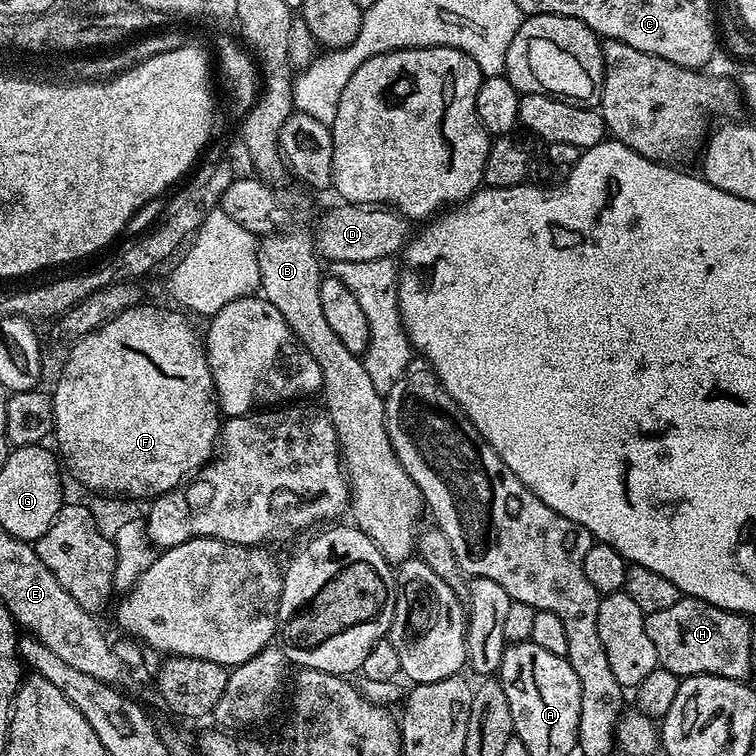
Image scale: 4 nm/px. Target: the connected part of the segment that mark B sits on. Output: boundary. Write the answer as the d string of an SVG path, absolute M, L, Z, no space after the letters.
M269 234L259 241L256 250L256 253L258 254L258 270L260 271L259 291L262 293L263 299L268 300L274 306L274 310L278 310L278 314L282 314L282 318L286 318L286 322L290 326L292 335L296 337L301 349L303 349L305 353L309 352L309 354L312 355L313 362L320 367L320 380L324 383L324 401L322 401L322 404L327 411L328 417L332 419L332 425L336 431L336 443L340 445L340 459L348 477L348 486L350 489L350 516L353 516L353 518L356 519L353 520L355 527L360 528L366 535L368 535L368 537L370 537L370 539L372 539L372 541L374 541L374 543L376 543L380 553L383 554L389 562L399 562L409 559L410 553L414 548L414 530L412 532L412 527L419 522L420 511L423 513L426 505L420 496L418 486L414 486L414 482L410 476L406 474L406 470L400 465L398 458L392 449L392 443L390 442L388 431L384 425L383 395L380 395L378 390L374 388L373 383L370 382L370 377L364 369L363 359L361 359L357 353L346 350L346 346L340 341L338 334L334 334L334 330L330 327L330 322L326 322L326 314L322 311L322 296L320 294L320 281L322 279L322 271L320 272L320 267L322 267L322 264L314 251L313 241L311 239L303 240L300 236L280 235L281 234Z

